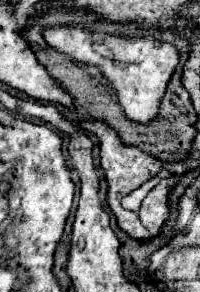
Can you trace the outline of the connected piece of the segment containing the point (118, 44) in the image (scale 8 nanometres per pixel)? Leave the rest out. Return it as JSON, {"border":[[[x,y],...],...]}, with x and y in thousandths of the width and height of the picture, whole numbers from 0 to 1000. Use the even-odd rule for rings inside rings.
{"border":[[[225,82],[215,130],[255,164],[355,185],[405,212],[475,219],[485,233],[505,233],[515,253],[565,288],[565,301],[585,308],[595,356],[625,370],[625,397],[655,418],[745,425],[755,411],[785,404],[825,301],[895,219],[895,171],[865,151],[785,144],[725,123],[625,130],[625,123],[575,123],[575,116],[425,110],[425,103],[335,96],[315,82]]]}

